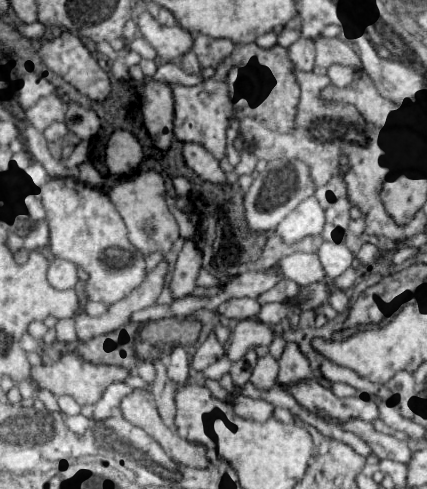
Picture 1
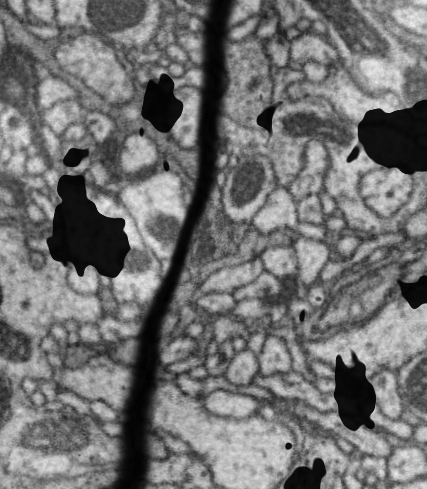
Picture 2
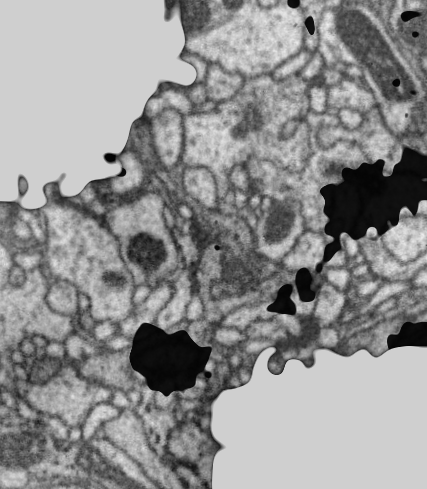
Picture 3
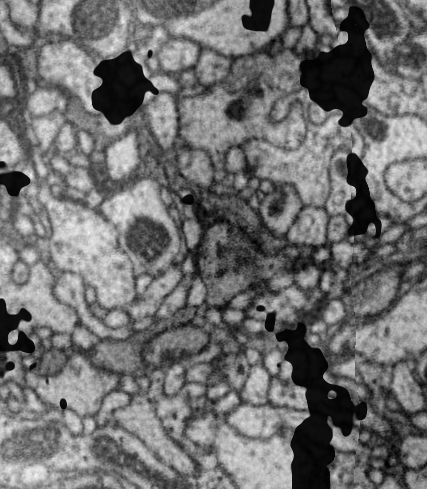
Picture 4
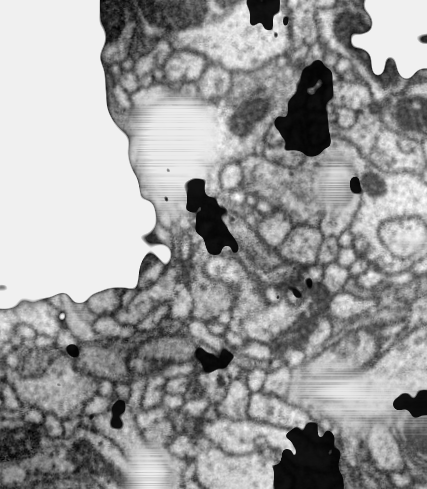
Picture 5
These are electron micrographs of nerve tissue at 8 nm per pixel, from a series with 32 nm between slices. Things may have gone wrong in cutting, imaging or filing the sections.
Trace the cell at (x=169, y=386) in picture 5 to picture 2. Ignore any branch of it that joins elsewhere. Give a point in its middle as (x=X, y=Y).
(x=180, y=349)

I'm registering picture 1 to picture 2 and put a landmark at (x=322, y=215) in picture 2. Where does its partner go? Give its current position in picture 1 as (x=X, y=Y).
(x=348, y=220)

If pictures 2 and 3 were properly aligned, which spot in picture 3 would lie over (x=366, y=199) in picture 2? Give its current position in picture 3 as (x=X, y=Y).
(x=386, y=246)

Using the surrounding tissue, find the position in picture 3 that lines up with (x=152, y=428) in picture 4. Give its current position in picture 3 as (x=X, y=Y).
(x=139, y=441)

